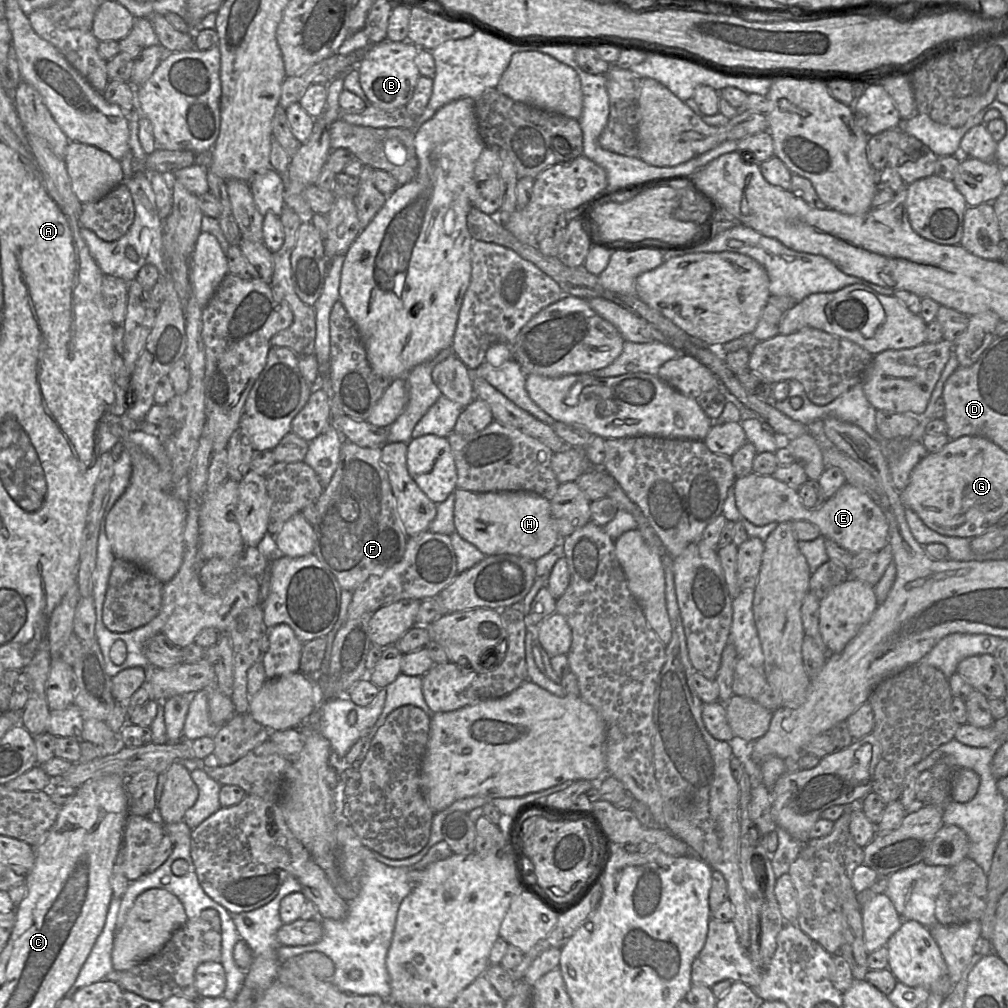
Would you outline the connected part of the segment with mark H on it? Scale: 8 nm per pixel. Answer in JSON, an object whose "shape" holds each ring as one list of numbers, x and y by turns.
{"shape":[[456,488,454,491,454,525,464,540,476,546,486,556,511,554,536,561,549,553,560,541,550,502,530,491,477,493]]}

